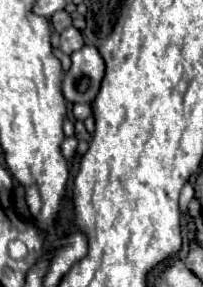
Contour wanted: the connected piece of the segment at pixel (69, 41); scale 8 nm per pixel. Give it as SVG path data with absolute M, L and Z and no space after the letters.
M69 27L69 29L65 29L65 31L61 33L61 51L63 51L63 53L71 55L73 51L81 49L83 45L85 45L85 41L83 41L83 35L79 33L79 29Z

